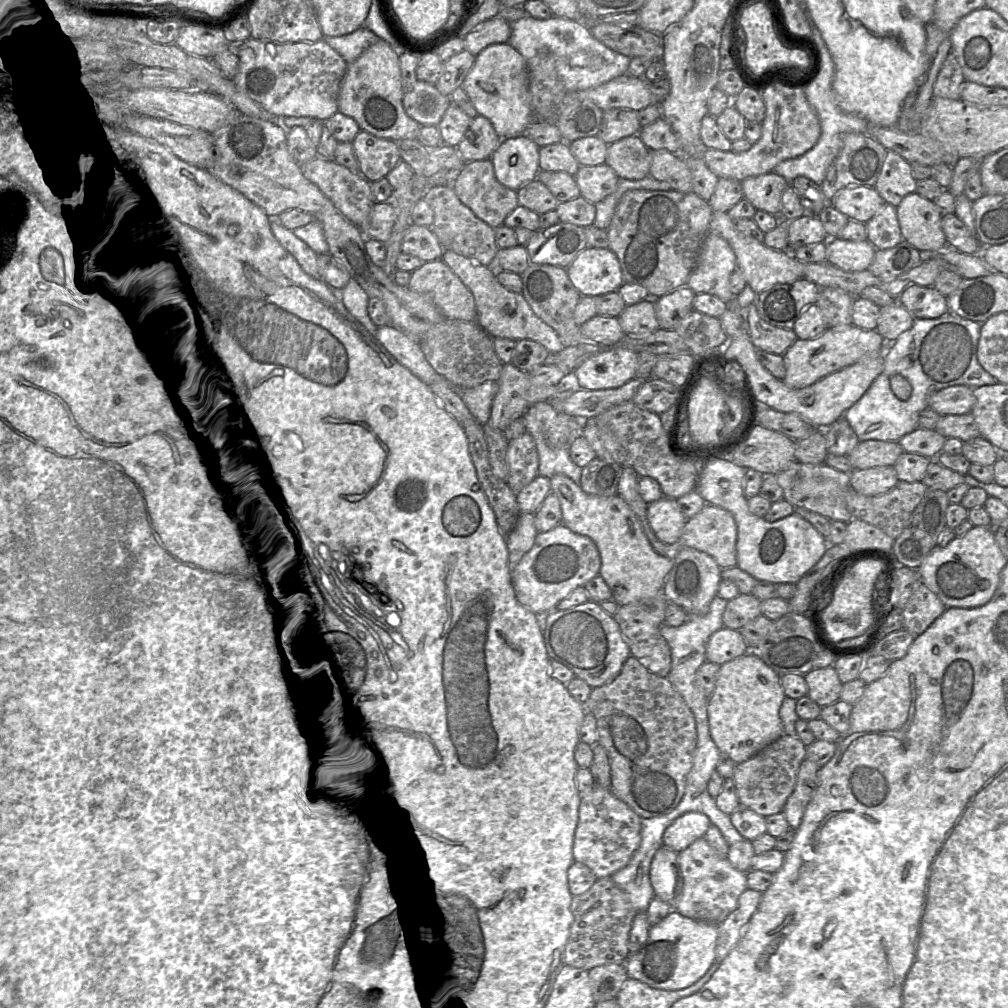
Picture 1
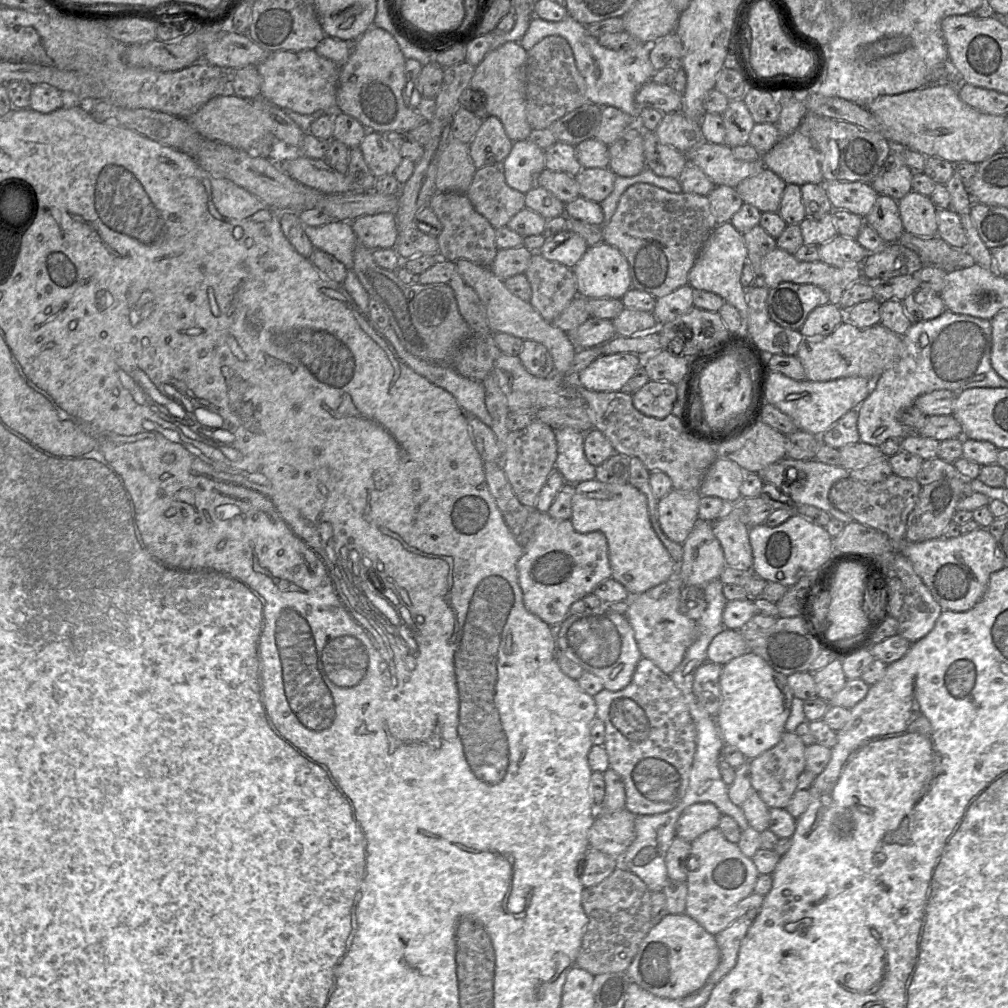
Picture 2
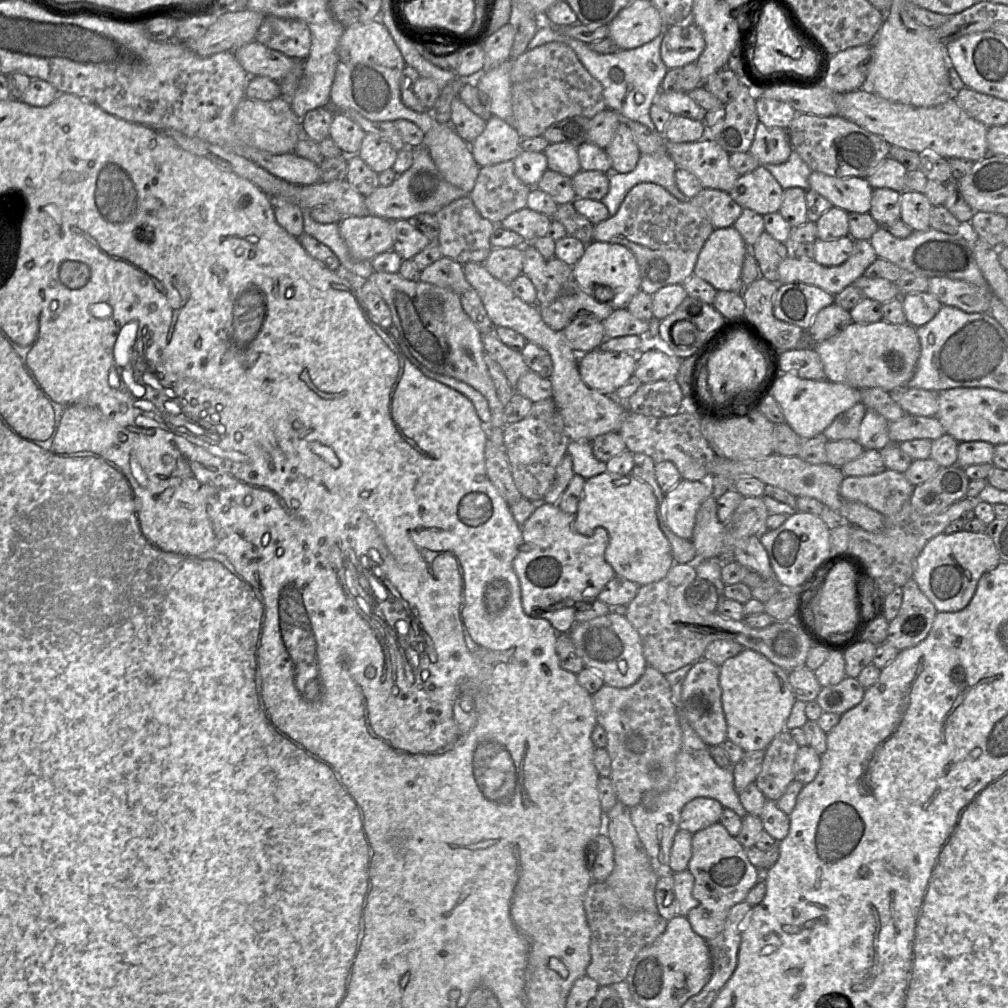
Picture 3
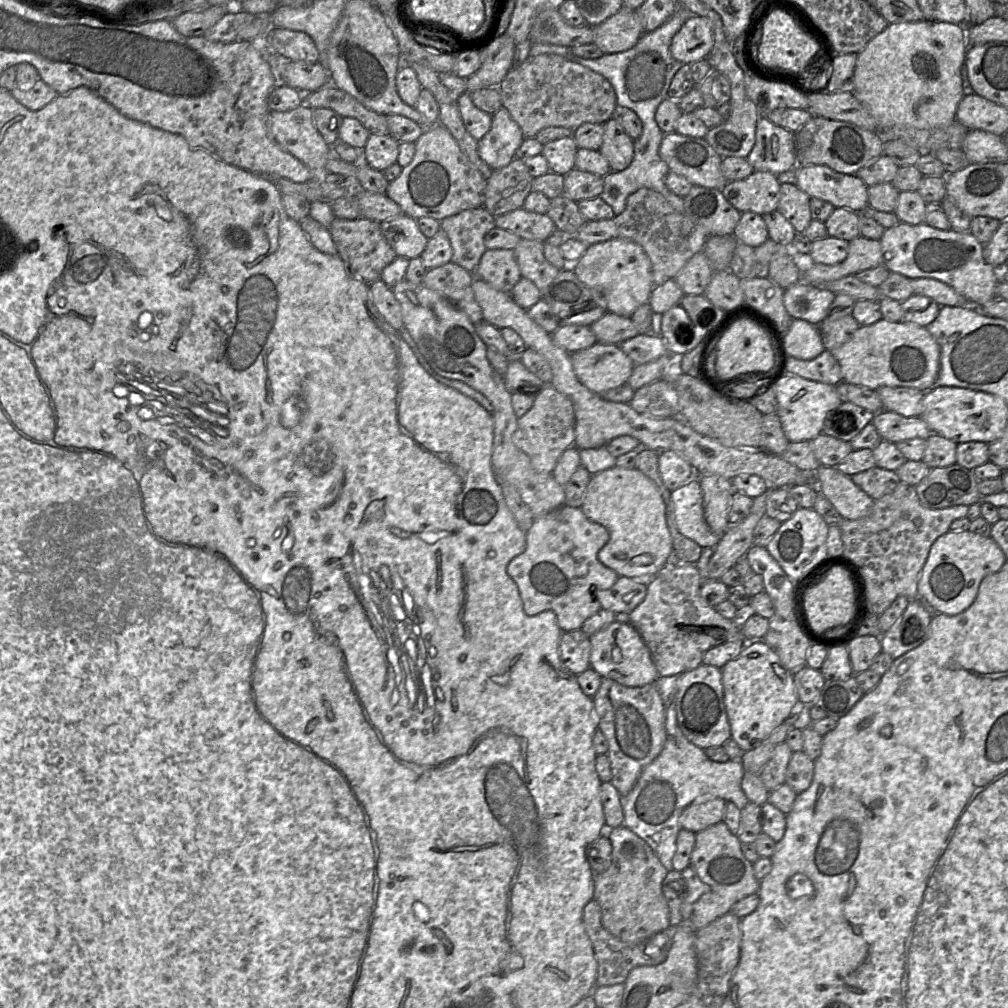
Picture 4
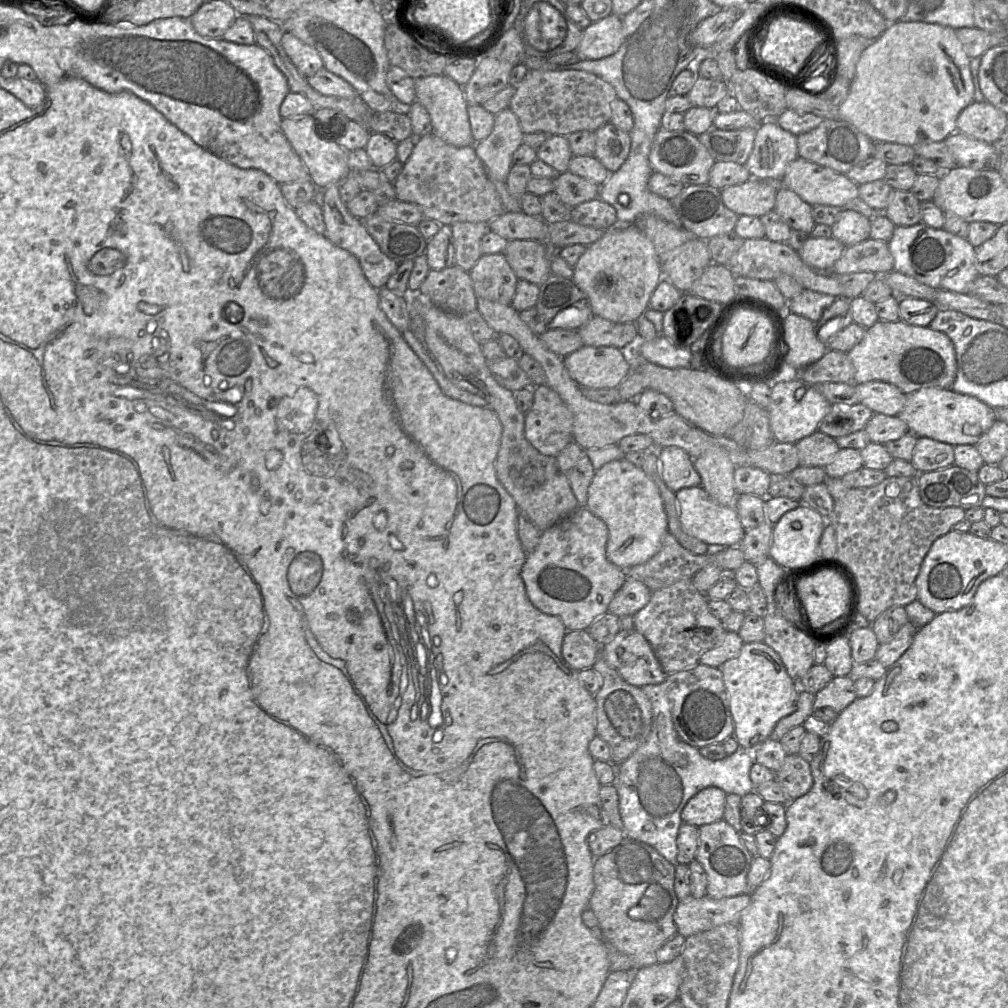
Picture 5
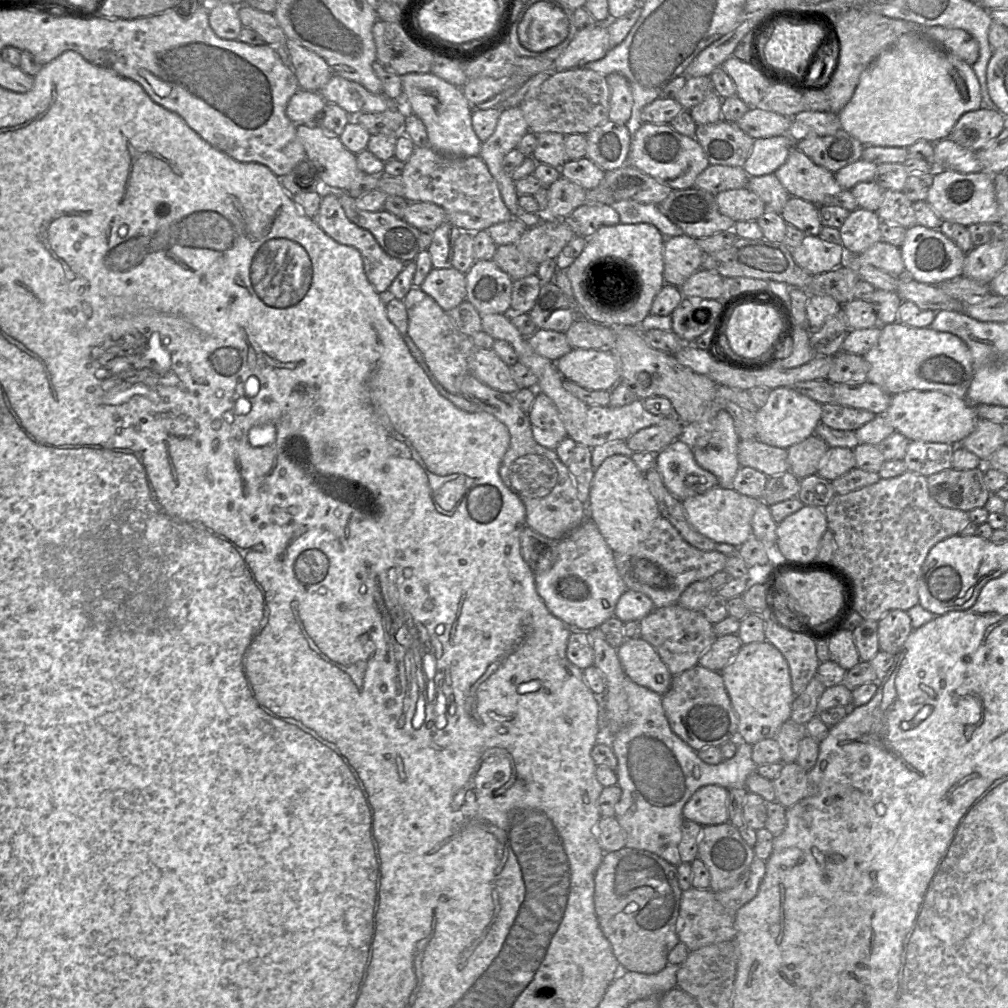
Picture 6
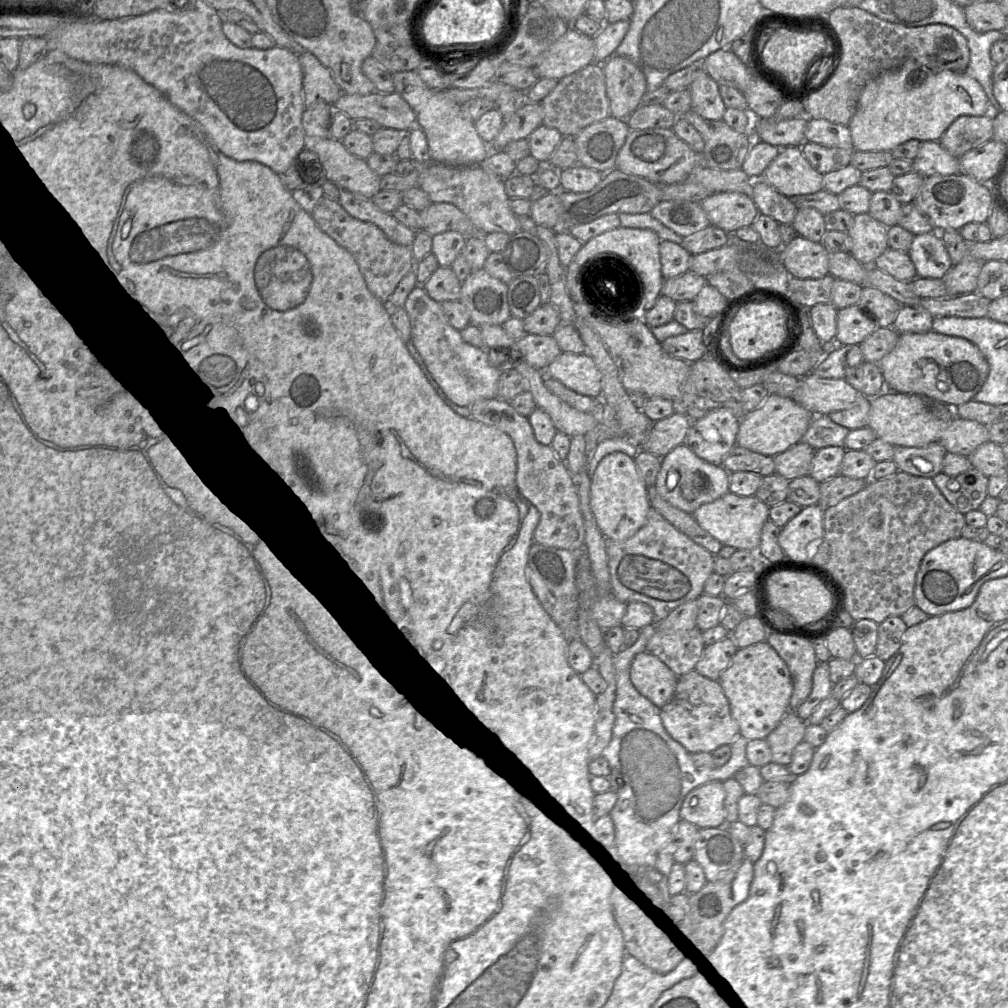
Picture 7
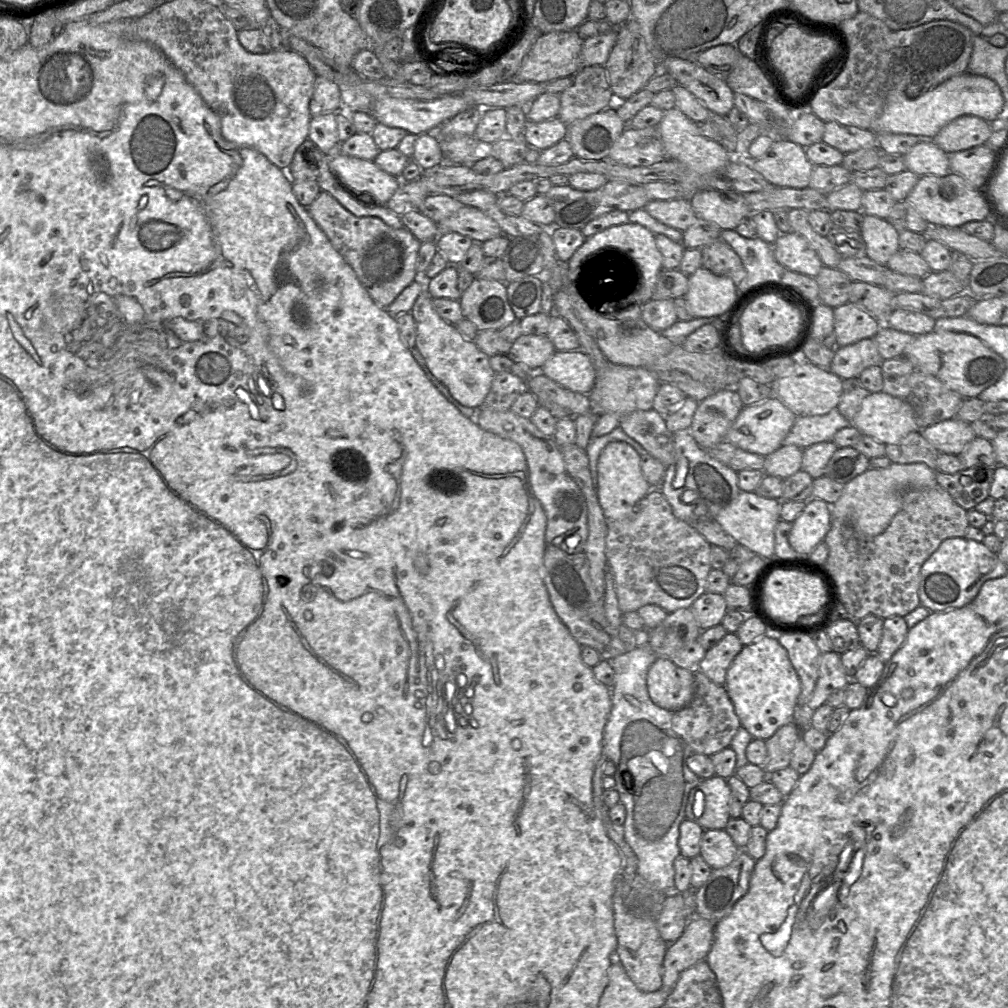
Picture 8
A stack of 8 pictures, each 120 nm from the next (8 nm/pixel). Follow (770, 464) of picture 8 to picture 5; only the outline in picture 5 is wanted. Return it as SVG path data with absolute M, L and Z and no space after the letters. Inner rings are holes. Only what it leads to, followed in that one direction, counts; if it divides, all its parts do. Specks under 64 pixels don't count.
M820 431L796 444L800 466L824 468L836 457L840 448L836 440Z

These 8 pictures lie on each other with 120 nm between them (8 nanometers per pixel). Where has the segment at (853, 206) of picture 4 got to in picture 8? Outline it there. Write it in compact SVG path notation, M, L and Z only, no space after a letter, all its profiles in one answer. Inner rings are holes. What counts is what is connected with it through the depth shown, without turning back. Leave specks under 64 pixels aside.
M775 138L767 152L756 160L750 161L751 167L769 183L777 187L803 189L809 187L815 165L808 159L806 148L786 138Z

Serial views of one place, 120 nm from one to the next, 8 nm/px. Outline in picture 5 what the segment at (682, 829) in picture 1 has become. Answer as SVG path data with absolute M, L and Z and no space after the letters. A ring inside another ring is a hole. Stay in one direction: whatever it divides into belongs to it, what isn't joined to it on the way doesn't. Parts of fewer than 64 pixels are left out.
M717 787L699 791L683 808L683 823L700 827L724 819L726 796L727 793Z

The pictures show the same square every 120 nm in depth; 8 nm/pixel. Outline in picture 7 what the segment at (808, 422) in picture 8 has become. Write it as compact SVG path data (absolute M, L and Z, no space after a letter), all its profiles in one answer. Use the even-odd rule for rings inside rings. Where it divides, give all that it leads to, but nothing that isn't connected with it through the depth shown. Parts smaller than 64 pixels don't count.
M815 415L802 438L802 441L809 444L815 450L829 446L844 447L845 439L850 430L834 423L828 415Z

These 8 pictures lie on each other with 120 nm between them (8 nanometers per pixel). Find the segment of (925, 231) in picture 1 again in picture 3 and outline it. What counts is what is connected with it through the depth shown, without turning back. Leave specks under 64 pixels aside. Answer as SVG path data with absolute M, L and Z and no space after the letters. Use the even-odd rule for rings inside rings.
M904 191L900 198L901 220L913 232L930 228L930 212L933 206L924 193Z

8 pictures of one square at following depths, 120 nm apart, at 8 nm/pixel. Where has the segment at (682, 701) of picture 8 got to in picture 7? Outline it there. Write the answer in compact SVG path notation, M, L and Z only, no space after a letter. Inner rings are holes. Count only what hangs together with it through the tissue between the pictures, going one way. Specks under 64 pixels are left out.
M647 650L634 657L630 677L636 689L660 708L673 698L679 678L658 656Z

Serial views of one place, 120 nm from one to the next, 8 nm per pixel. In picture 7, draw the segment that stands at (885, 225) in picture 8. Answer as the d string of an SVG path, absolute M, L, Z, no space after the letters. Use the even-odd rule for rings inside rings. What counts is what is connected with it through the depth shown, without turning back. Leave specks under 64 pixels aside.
M869 213L853 215L853 225L847 232L849 253L861 264L873 266L874 261L888 249L887 229Z

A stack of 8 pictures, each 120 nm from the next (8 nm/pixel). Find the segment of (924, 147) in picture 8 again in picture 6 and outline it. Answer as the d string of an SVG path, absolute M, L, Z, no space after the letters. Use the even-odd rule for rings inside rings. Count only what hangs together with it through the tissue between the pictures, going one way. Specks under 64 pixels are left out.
M942 139L934 144L933 166L935 170L952 170L959 173L983 171L977 151L966 149L951 139Z

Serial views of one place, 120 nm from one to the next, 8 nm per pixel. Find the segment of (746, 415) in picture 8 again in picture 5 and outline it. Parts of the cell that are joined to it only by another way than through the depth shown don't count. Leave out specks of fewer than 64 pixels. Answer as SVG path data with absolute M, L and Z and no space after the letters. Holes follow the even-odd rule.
M785 375L778 379L771 386L770 404L766 408L775 441L796 444L810 436L818 430L831 405L814 385L809 385L798 377Z

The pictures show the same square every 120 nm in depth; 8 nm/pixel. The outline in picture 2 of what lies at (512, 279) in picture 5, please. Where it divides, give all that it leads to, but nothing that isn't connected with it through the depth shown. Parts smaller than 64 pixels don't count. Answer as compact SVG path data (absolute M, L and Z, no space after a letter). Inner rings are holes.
M523 245L515 248L498 249L489 268L502 280L523 274L529 265L532 253Z

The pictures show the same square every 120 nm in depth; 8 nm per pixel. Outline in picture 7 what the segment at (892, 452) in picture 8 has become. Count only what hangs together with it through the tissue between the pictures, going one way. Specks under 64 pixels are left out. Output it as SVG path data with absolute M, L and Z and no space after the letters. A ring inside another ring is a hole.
M939 442L922 447L895 446L893 461L900 471L933 478L942 471L946 453L946 449Z

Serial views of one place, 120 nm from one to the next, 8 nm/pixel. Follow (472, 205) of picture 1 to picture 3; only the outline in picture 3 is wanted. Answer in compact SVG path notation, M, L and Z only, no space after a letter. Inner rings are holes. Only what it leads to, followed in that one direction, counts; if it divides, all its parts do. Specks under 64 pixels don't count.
M512 160L480 167L468 196L482 217L499 225L512 213L527 207L532 188L516 176Z

